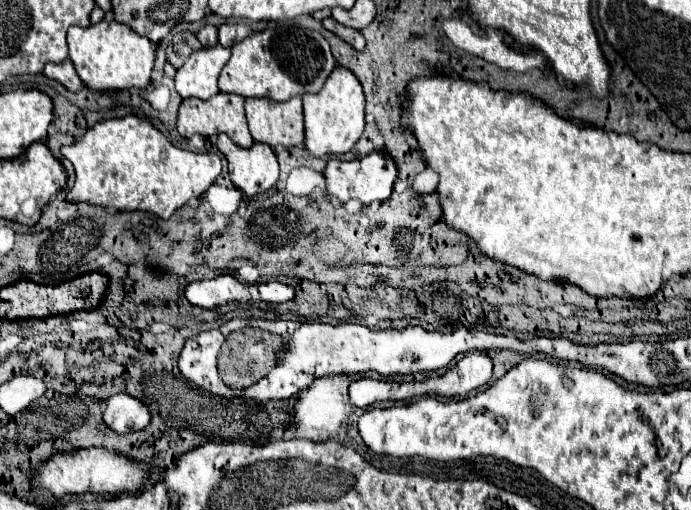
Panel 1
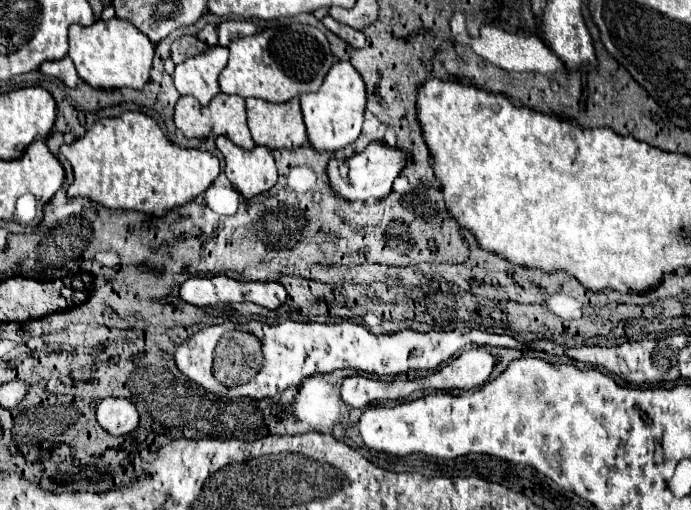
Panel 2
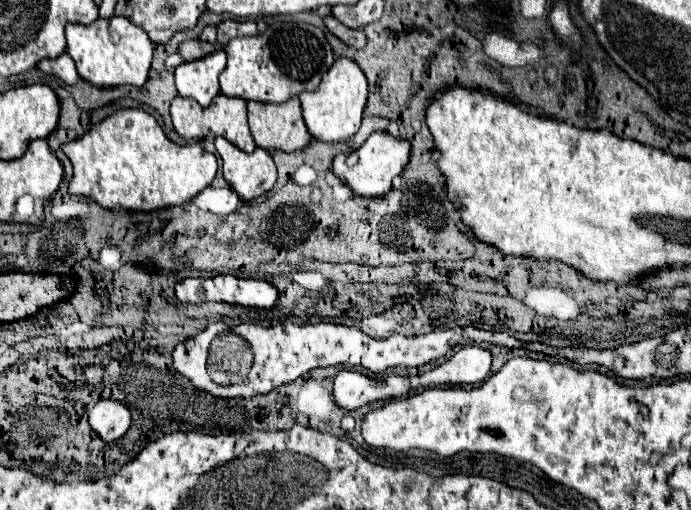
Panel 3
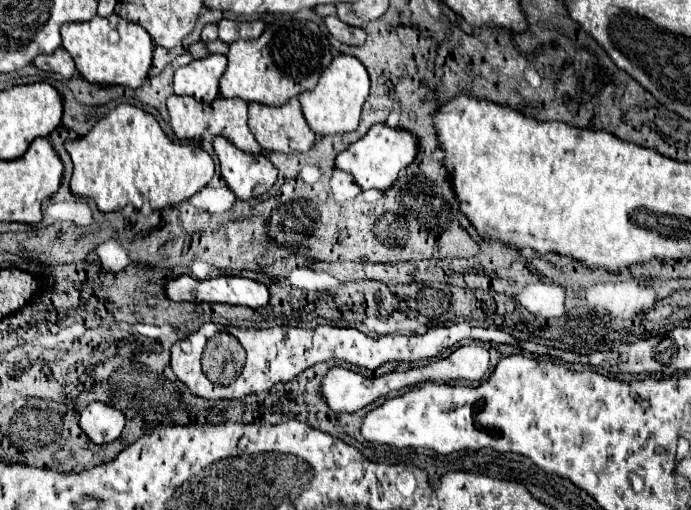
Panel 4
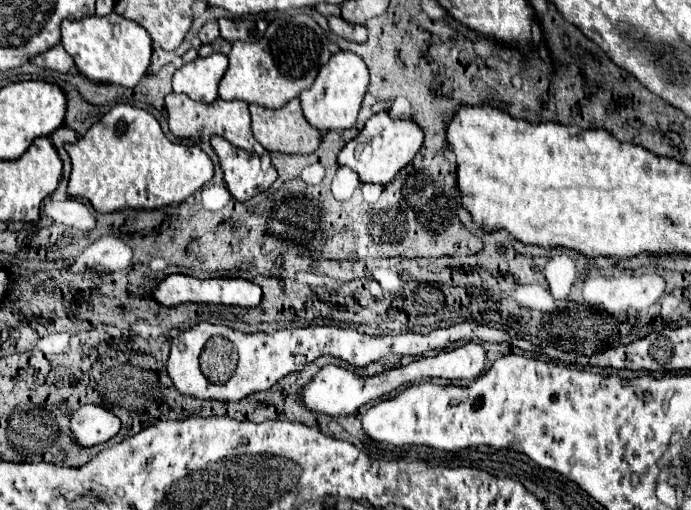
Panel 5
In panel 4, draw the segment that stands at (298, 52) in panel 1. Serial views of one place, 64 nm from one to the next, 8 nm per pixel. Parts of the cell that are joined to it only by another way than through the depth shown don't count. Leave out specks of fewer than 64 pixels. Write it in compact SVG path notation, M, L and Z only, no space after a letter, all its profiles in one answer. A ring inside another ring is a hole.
M284 18L264 30L260 38L238 40L228 48L228 68L220 78L224 98L242 98L266 106L282 106L290 98L316 86L320 72L332 62L328 38L314 22Z

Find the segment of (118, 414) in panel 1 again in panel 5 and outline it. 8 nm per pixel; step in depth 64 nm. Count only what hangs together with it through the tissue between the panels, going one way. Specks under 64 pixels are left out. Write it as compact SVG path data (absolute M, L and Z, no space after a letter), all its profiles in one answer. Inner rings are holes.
M86 404L76 410L70 422L72 436L80 446L104 444L120 432L120 426L122 422L118 416L96 404Z

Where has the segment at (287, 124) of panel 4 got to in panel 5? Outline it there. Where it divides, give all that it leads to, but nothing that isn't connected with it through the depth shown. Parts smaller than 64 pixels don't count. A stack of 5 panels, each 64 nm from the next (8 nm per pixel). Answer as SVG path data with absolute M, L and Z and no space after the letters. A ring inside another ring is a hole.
M294 98L280 110L264 108L250 104L250 114L252 114L252 132L254 138L268 150L268 152L284 152L284 154L310 154L318 148L320 144L320 132L312 128L300 108L300 100Z

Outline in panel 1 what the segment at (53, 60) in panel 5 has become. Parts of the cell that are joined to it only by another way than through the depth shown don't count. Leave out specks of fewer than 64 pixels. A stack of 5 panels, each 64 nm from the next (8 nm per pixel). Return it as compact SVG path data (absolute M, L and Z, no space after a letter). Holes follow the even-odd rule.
M64 60L62 64L46 64L44 74L46 74L50 80L56 80L56 82L60 82L62 86L66 86L70 92L78 92L78 90L84 86L82 80L78 78L76 70L74 70L74 64L72 64L70 60Z

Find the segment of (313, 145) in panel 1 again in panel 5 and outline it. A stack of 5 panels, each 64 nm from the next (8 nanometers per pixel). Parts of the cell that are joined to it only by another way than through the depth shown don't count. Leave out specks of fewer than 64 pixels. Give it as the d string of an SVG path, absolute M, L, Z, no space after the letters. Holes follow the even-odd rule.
M340 50L338 54L334 54L330 58L330 62L326 66L320 68L314 86L300 94L300 102L302 102L306 120L320 132L352 128L356 124L364 94L368 92L368 84L370 84L370 74L368 74L364 60L354 52Z

